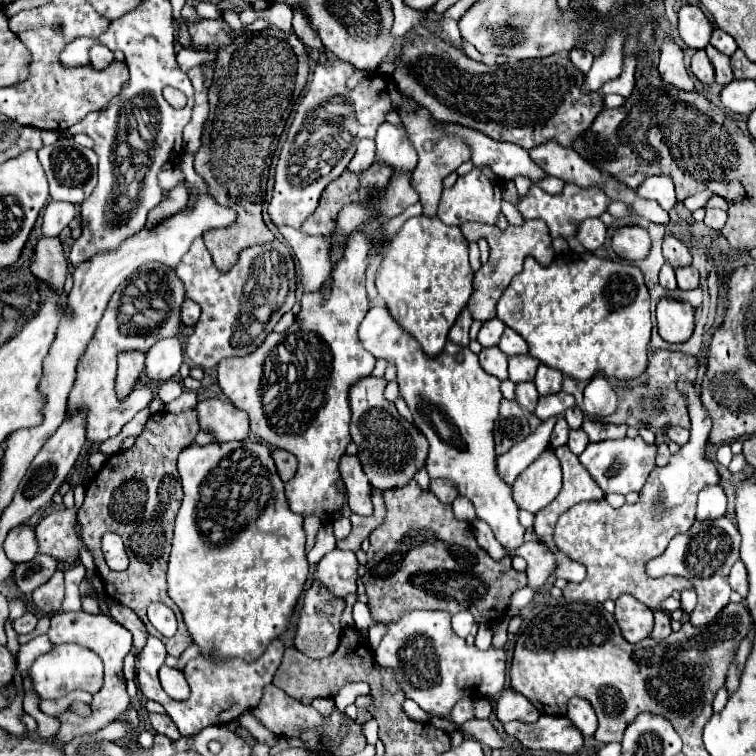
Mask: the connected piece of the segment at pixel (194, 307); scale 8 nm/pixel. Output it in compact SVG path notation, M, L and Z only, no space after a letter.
M186 300L186 302L182 304L182 314L180 314L180 318L182 318L182 324L194 326L196 320L200 318L200 306L198 306L194 300Z

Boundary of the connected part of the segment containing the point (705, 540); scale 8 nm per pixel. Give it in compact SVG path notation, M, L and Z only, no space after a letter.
M726 516L718 518L716 522L694 522L692 530L672 538L666 552L646 564L646 574L652 578L660 578L664 574L678 574L688 578L698 594L698 604L690 614L690 622L694 626L704 626L730 602L732 590L728 584L728 572L740 558L738 546L740 532L730 520L726 520Z

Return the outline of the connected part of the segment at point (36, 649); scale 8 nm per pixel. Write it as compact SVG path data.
M36 636L34 640L26 642L20 646L20 652L18 652L18 672L26 672L28 666L34 662L34 658L38 658L40 654L48 652L52 646L52 642L48 640L48 636Z

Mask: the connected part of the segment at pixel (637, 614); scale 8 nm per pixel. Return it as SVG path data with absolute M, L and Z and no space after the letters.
M622 594L616 600L614 618L622 630L622 636L632 644L648 638L654 626L652 610L640 600L636 600L632 594Z

